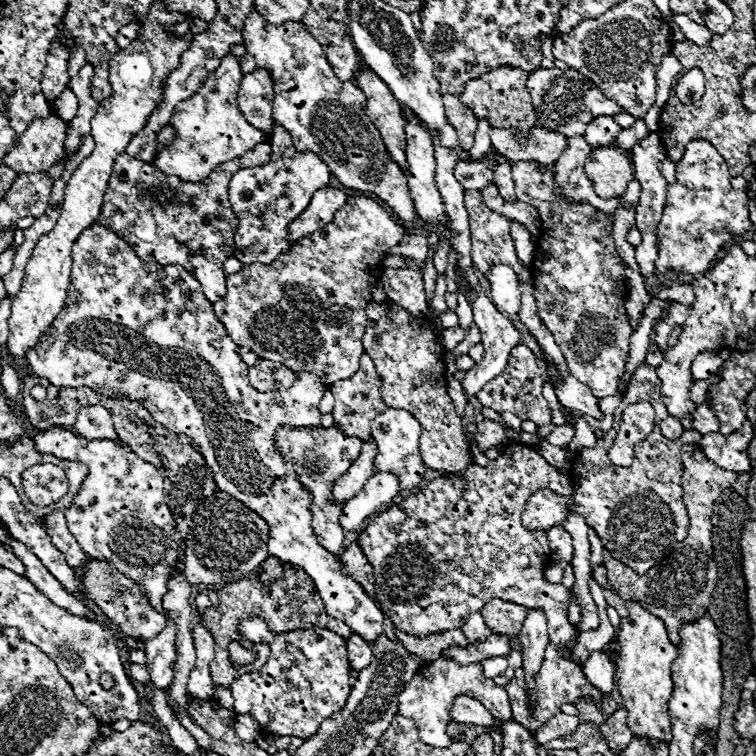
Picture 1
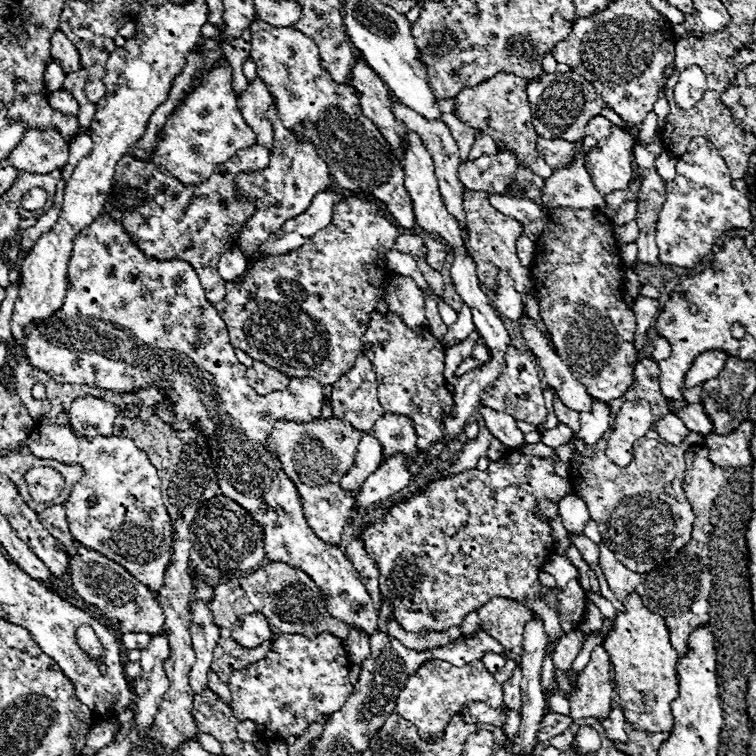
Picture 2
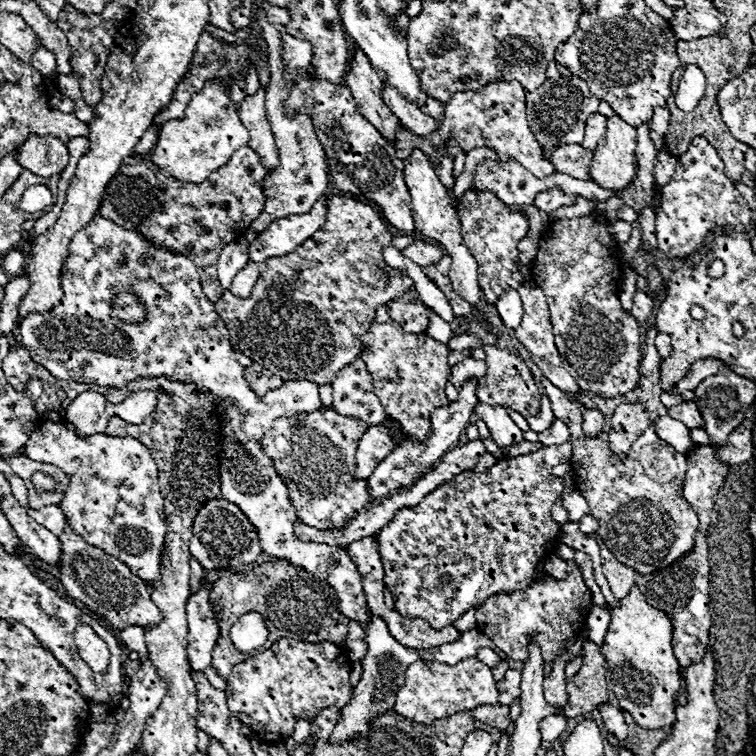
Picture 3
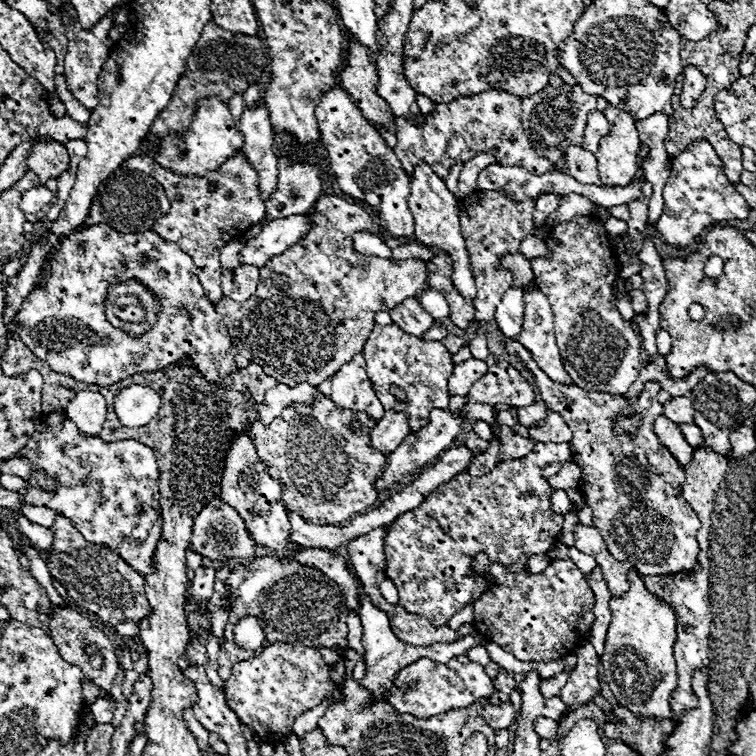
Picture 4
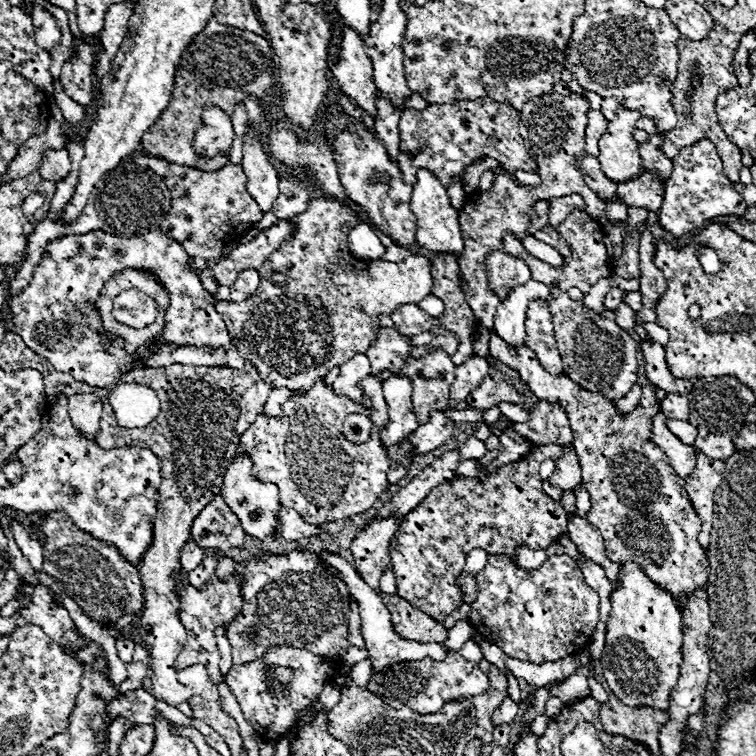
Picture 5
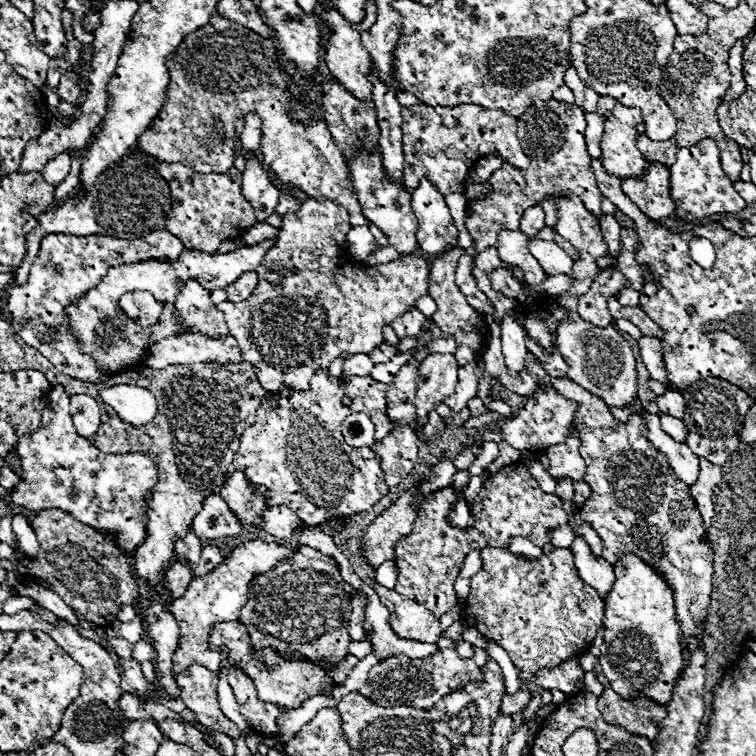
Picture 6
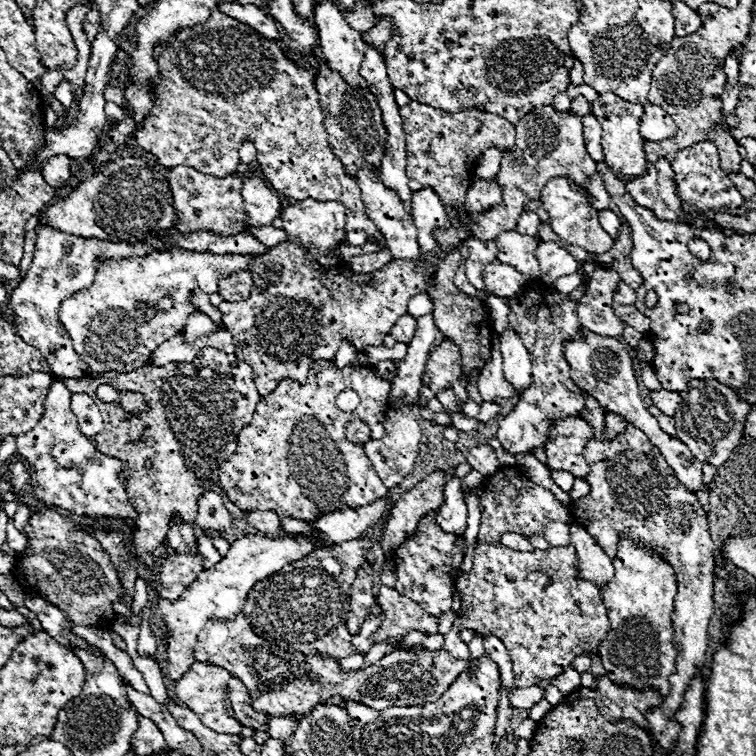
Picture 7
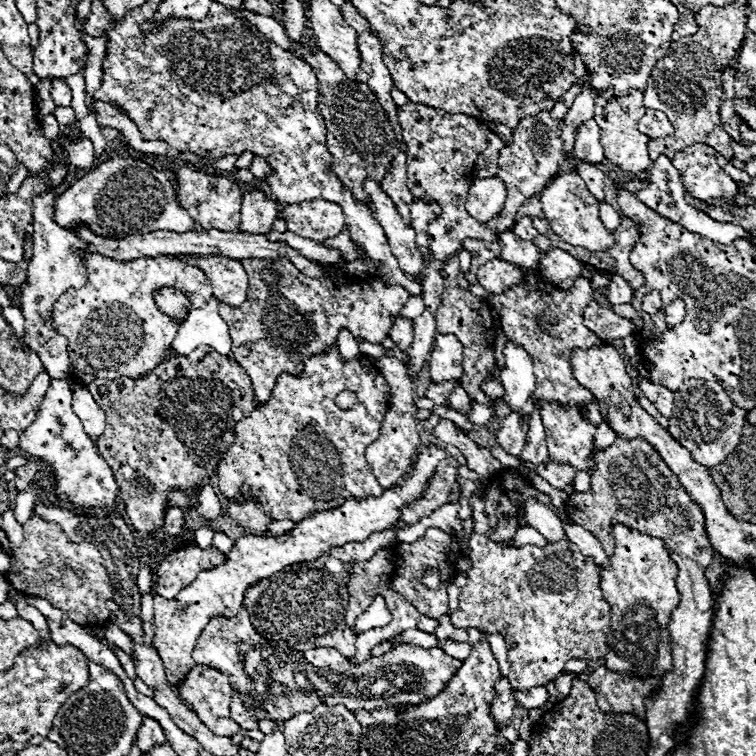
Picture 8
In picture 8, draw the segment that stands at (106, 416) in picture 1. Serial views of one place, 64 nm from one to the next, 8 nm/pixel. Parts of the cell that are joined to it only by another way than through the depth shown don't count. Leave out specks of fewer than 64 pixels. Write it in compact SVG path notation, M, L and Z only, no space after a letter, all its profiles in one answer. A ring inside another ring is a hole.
M78 388L72 392L72 408L80 418L84 432L88 432L88 436L96 438L100 436L100 432L104 432L106 428L104 410L98 406L98 402L92 398L92 394L86 388Z

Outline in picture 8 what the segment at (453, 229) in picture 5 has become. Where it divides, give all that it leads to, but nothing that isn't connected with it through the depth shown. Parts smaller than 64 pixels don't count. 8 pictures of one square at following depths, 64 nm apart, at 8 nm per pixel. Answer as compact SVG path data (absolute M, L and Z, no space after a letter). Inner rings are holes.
M416 200L412 204L412 228L416 232L416 248L422 254L428 254L428 222L436 218L436 214L440 212L438 204L428 204L422 200Z

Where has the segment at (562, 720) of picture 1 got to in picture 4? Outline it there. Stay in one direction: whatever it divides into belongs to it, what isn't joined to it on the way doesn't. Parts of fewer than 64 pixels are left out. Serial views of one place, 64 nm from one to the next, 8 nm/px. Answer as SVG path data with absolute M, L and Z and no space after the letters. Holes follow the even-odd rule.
M536 718L536 724L534 724L534 730L540 738L554 738L556 736L556 728L558 728L558 722L552 720L552 718Z

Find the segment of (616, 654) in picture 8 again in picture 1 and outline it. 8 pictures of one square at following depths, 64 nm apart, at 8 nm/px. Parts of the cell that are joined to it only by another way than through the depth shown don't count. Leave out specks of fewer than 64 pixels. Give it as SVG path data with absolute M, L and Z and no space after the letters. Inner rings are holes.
M626 602L628 616L620 618L620 626L616 630L614 642L620 646L620 652L614 660L618 692L622 696L622 706L628 712L626 724L632 728L636 736L648 736L656 742L670 742L670 726L672 718L668 712L668 700L674 692L672 682L672 662L678 656L678 648L668 640L668 632L664 622L644 610L640 602Z

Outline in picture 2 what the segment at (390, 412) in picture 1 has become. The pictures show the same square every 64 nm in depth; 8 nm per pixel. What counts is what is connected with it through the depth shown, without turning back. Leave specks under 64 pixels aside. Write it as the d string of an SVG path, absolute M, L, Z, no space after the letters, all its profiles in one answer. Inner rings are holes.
M386 412L380 420L376 420L376 426L372 428L376 432L376 438L384 446L384 460L394 456L396 452L404 452L408 456L416 450L416 432L412 428L412 420L406 416L396 416Z

